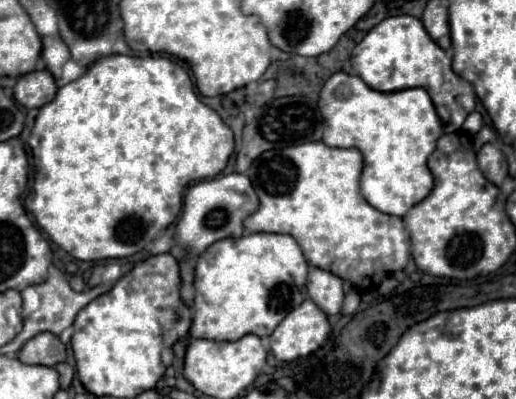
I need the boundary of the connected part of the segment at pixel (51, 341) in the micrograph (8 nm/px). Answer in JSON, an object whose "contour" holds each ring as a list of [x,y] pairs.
{"contour":[[[39,333],[17,351],[17,359],[29,365],[53,367],[65,361],[65,345],[53,333]]]}

